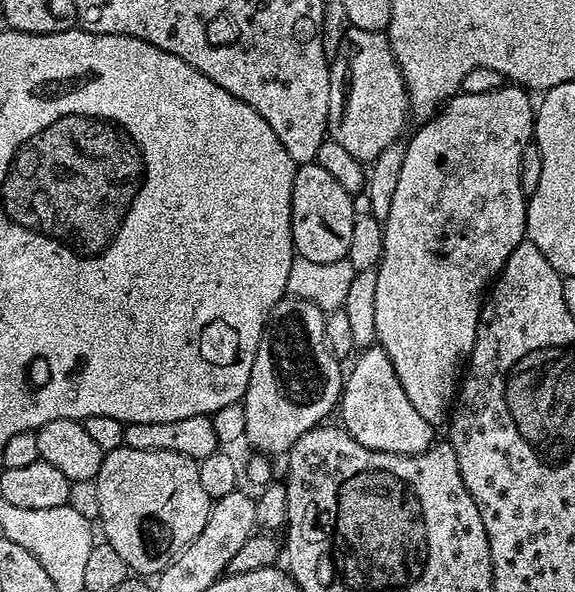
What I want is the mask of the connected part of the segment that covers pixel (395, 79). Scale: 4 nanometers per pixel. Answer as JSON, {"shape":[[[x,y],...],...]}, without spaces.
{"shape":[[[349,29],[348,39],[344,47],[331,59],[328,75],[330,76],[330,112],[329,123],[334,124],[330,130],[331,141],[336,141],[346,153],[360,162],[371,164],[386,148],[397,145],[401,141],[400,133],[404,125],[410,122],[408,89],[404,83],[394,52],[388,43],[387,33],[362,32]]]}

